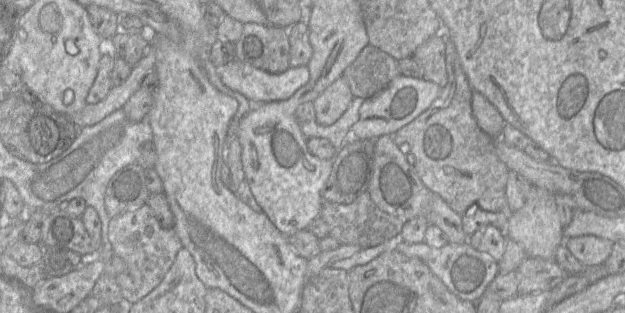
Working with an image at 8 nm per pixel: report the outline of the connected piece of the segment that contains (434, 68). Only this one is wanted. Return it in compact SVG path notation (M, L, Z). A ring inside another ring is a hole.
M440 34L420 45L411 58L423 69L423 79L434 82L441 88L446 86L446 46Z

